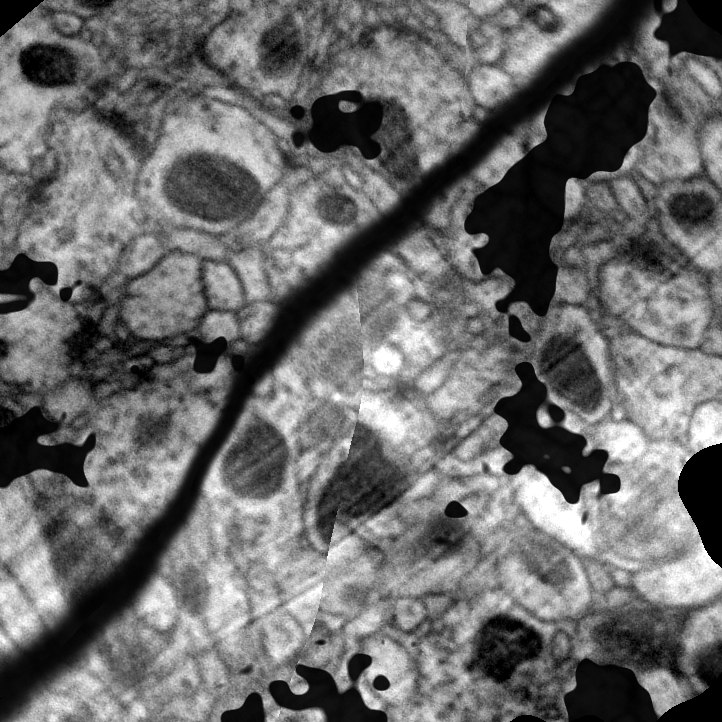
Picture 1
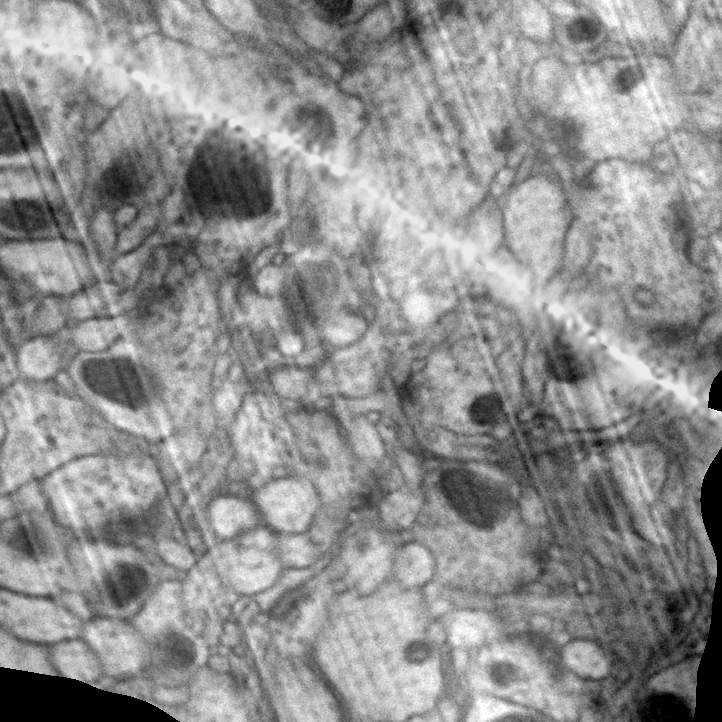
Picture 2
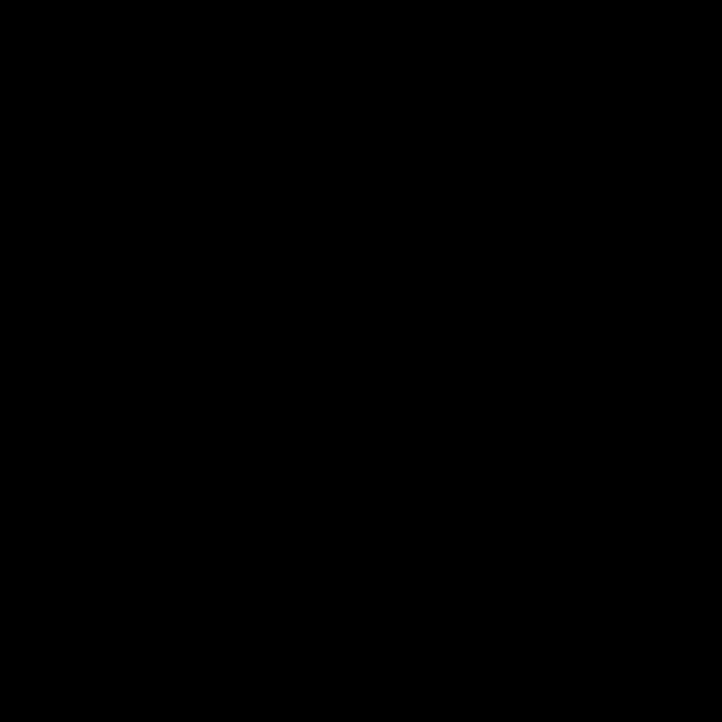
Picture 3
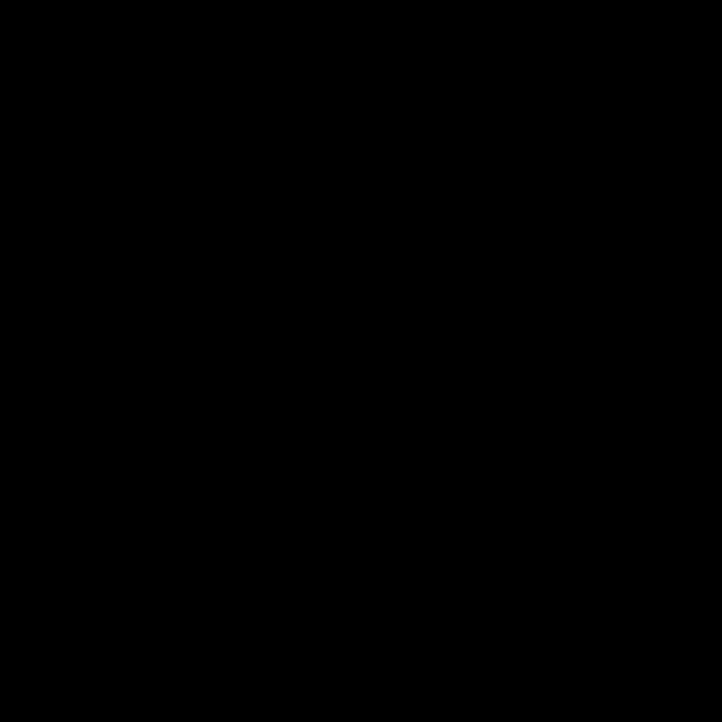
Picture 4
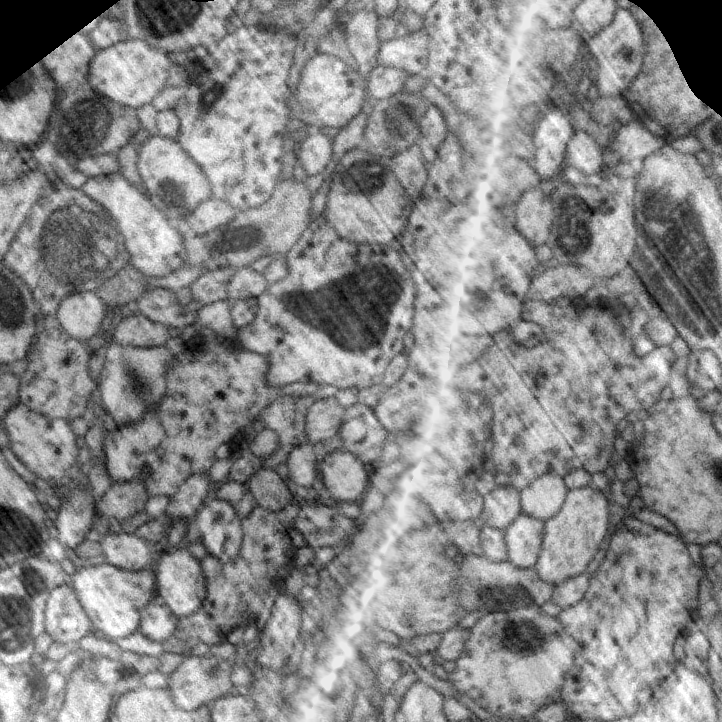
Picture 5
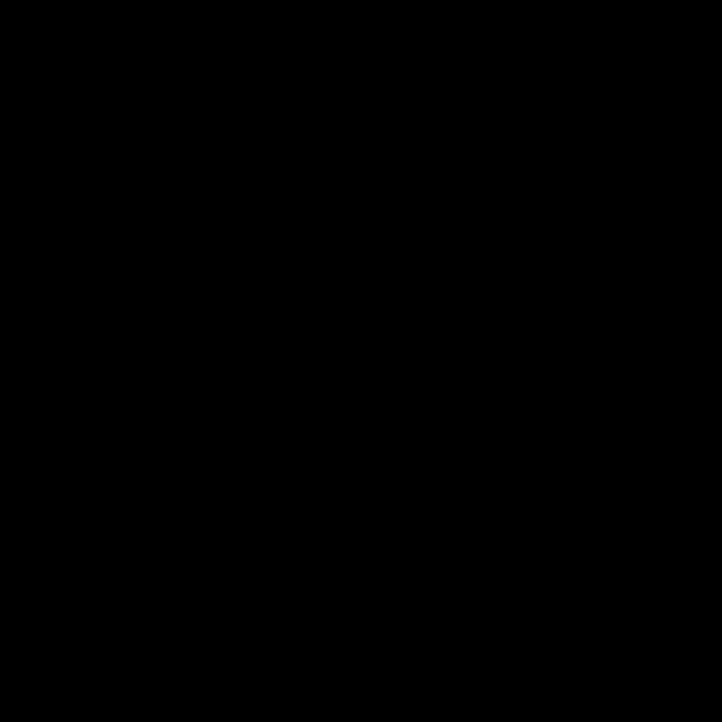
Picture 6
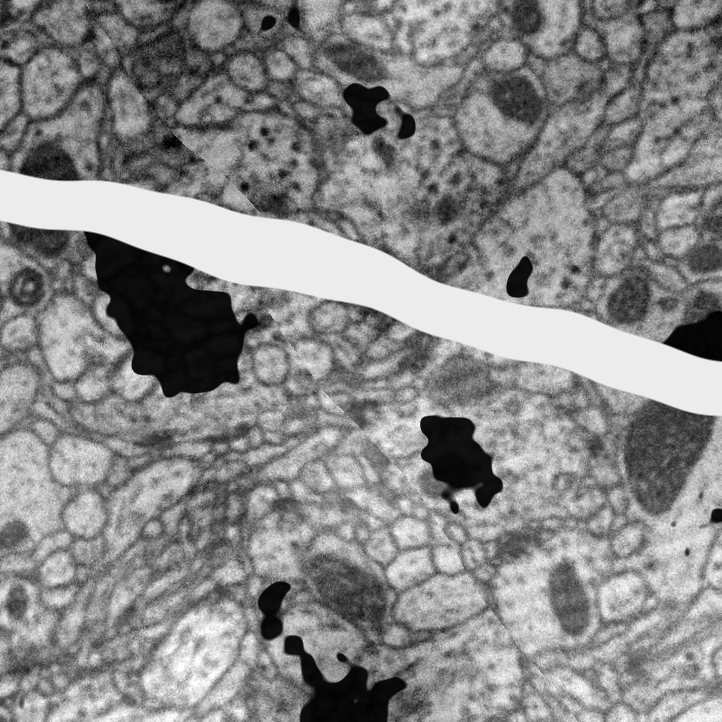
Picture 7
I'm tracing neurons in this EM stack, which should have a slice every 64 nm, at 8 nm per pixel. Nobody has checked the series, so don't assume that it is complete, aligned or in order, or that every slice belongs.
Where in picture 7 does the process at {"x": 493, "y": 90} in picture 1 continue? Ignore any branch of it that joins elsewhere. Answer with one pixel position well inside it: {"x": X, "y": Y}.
{"x": 85, "y": 515}

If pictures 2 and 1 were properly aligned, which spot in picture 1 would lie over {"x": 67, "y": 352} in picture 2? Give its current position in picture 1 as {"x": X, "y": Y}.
{"x": 599, "y": 430}

